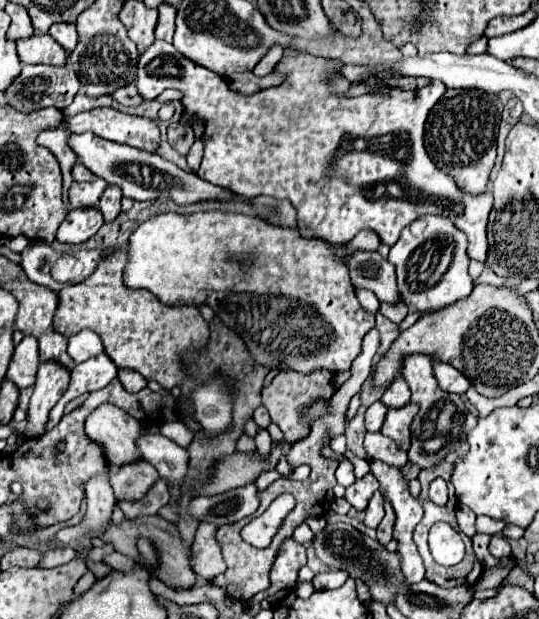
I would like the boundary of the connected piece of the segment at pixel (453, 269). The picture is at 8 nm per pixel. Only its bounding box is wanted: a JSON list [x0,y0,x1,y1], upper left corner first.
[389,215,473,313]

